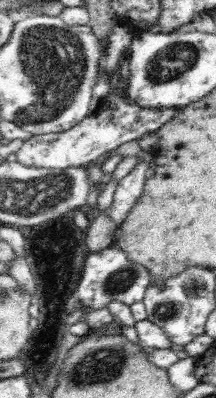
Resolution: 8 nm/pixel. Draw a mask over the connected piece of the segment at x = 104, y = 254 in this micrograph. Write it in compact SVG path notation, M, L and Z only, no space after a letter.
M113 243L103 250L90 252L86 256L83 272L74 293L82 300L84 306L89 307L86 310L86 312L88 312L91 309L105 307L106 303L113 299L120 300L129 306L132 305L132 303L136 303L136 301L143 301L145 291L150 284L150 270L142 266L142 264L130 260L128 254L126 254L124 250L116 247Z

